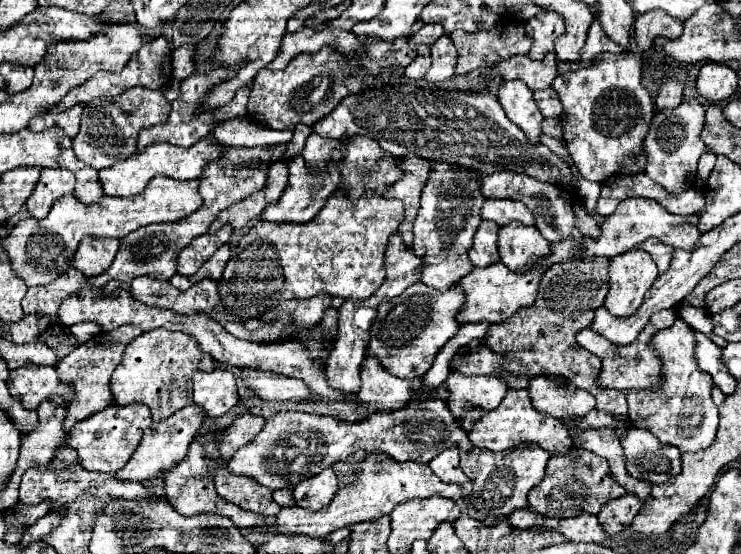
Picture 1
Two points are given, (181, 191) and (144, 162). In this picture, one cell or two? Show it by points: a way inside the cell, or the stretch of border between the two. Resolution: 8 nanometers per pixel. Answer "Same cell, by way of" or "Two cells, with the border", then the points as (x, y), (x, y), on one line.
Two cells, with the border (105, 195), (123, 197), (140, 195), (157, 175), (183, 181), (199, 179)

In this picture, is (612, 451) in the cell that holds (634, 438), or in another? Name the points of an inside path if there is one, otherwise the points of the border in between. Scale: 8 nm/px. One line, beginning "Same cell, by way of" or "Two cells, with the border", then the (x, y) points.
Two cells, with the border (619, 437), (620, 444), (622, 445), (625, 467), (627, 468), (628, 474), (630, 474), (630, 476), (633, 476), (635, 479), (643, 480), (653, 485)

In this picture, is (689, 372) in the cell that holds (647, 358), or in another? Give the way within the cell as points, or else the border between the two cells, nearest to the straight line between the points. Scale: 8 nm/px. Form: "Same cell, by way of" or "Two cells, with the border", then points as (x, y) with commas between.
Two cells, with the border (626, 393), (632, 390), (657, 388), (660, 385), (663, 378), (663, 364), (660, 355), (653, 347), (653, 337), (660, 330), (671, 328), (678, 317)

